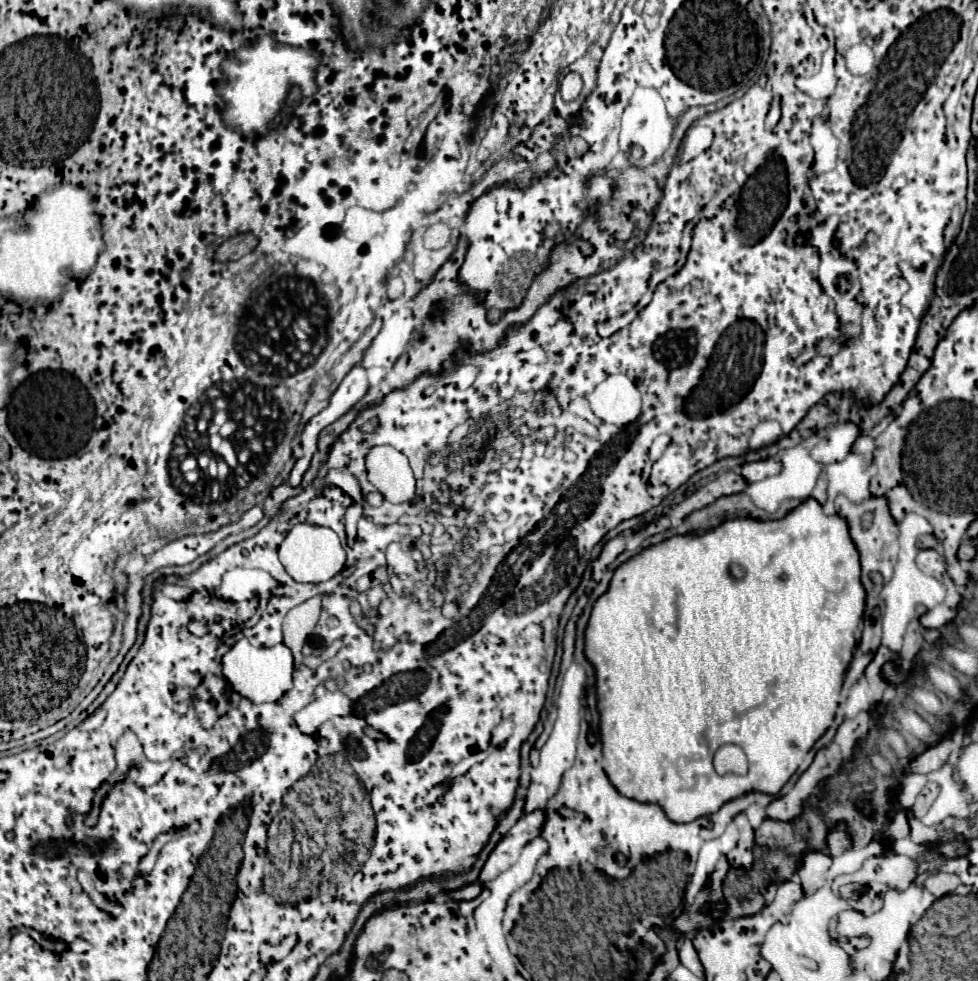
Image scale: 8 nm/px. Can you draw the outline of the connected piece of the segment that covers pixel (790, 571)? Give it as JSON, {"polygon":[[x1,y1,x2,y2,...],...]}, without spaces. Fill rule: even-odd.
{"polygon":[[808,498,808,502,798,504,780,520,730,518,704,534,684,534,684,536,672,536,668,540,662,540,660,544,648,546,640,554,632,556,628,562,620,564,614,570,608,590,594,602,592,614,584,632,584,654,586,654,586,660,596,670,596,698,598,698,596,708,600,714,604,772,608,774,610,782,620,782,622,792,626,792,626,798,646,802,646,804,658,804,672,822,692,822,696,818,714,814,722,808,722,804,734,798,740,798,748,792,778,794,780,788,796,772,806,752,830,728,834,720,844,674,852,662,852,652,856,646,854,630,858,628,862,620,864,600,866,600,866,592,862,590,862,582,860,582,858,550,848,536,848,524,838,514,828,516,814,498],[734,564,744,570,742,578,734,578,730,574,730,566],[708,654,716,654,716,674,720,674,720,678,728,678,728,686,720,682,716,692,716,698,728,698,728,714,724,714,724,718,716,718,716,714,712,714,712,702,708,700,708,694,706,694,702,676,706,676,704,660],[720,742,724,742,722,746,734,744,744,750,750,764,746,776,716,774,712,766,712,758,716,756,718,748,722,748]]}

